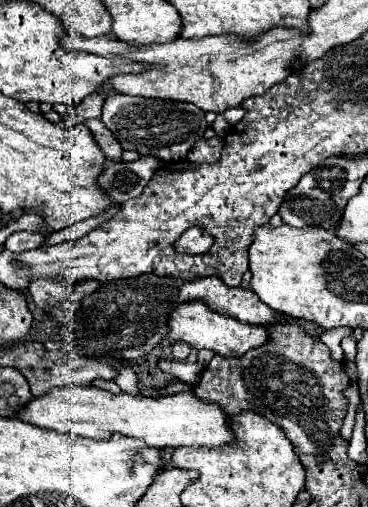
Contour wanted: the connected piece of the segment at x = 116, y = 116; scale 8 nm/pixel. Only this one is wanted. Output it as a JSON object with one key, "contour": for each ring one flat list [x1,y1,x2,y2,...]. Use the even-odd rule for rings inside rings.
{"contour":[[110,94,102,106,102,122,118,138,124,150,134,150,142,156,156,156,164,162,186,160,186,154,204,136,208,128,204,112,186,102,138,98,126,94]]}

